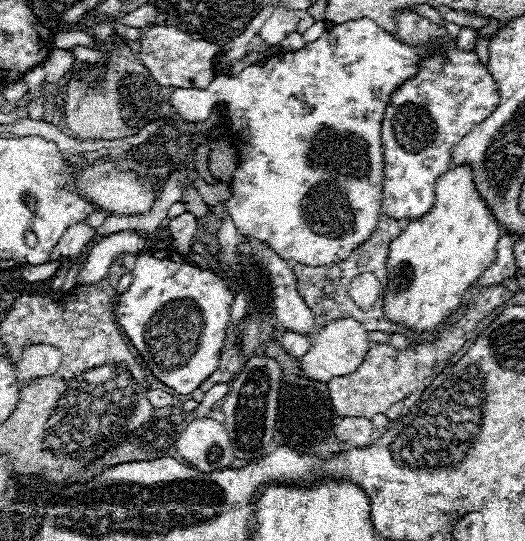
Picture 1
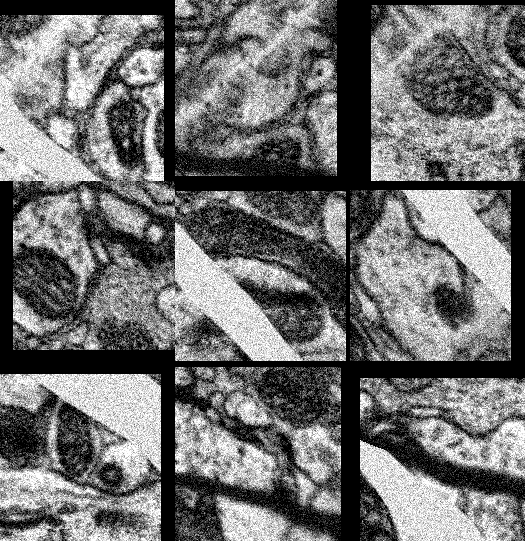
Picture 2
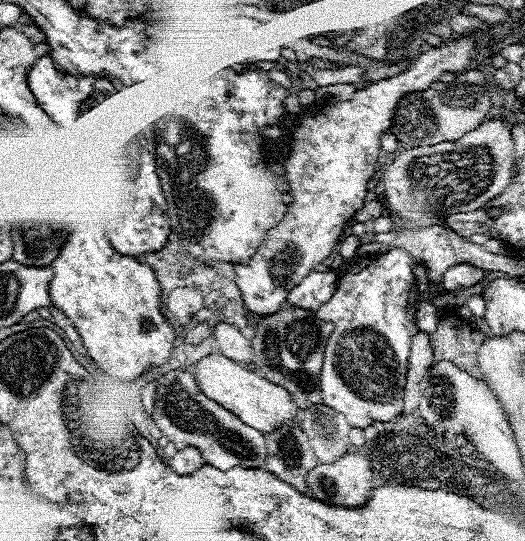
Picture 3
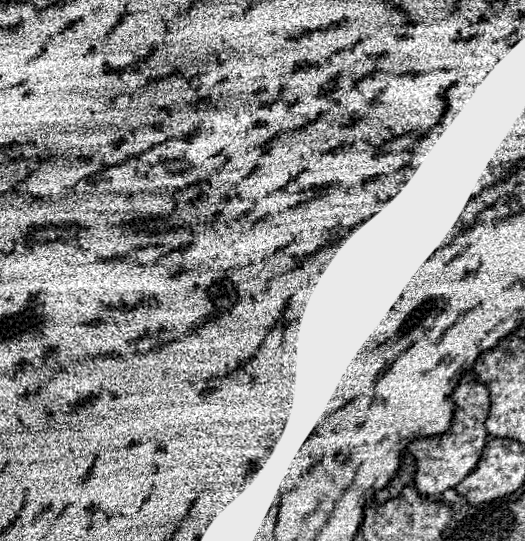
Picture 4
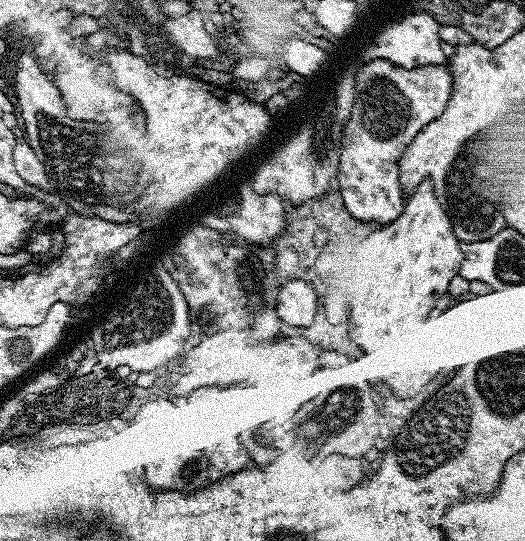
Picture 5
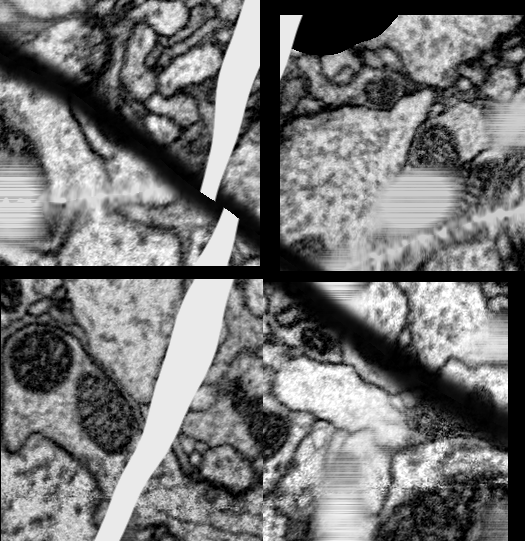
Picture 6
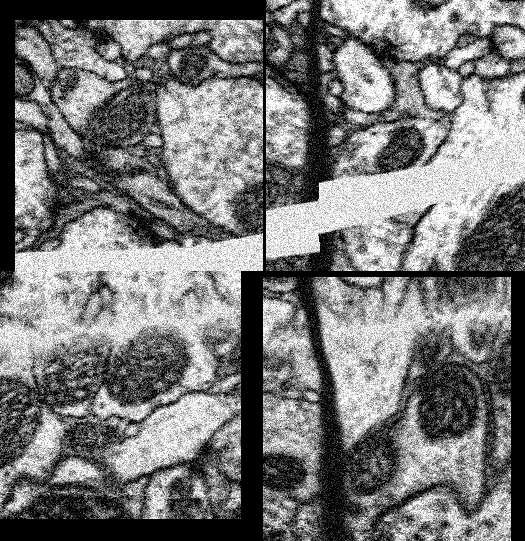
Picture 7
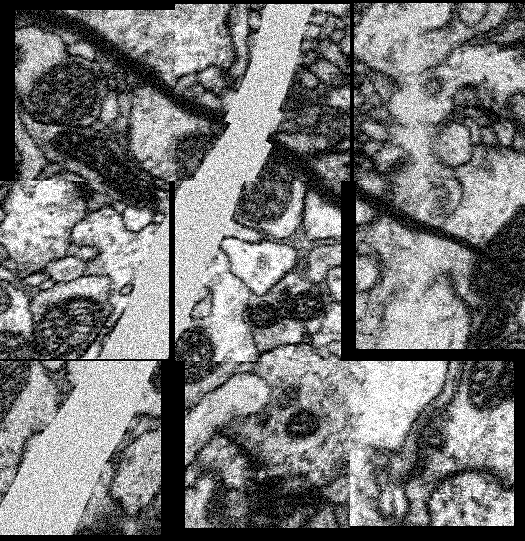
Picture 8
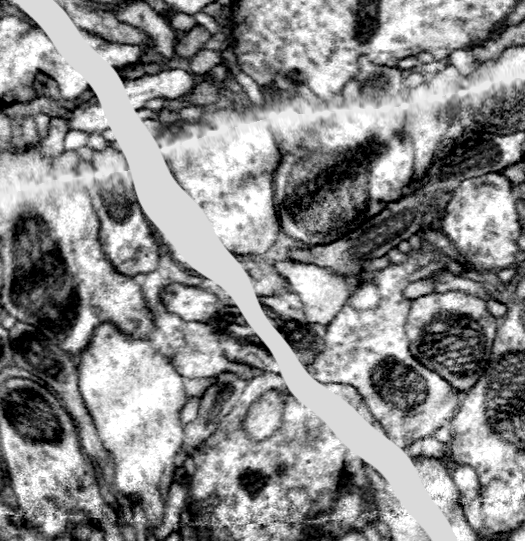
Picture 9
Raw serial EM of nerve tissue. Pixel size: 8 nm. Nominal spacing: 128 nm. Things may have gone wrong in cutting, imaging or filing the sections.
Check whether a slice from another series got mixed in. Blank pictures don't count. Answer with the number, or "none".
4

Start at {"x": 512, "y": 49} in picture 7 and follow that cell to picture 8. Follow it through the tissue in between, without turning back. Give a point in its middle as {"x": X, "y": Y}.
{"x": 524, "y": 113}

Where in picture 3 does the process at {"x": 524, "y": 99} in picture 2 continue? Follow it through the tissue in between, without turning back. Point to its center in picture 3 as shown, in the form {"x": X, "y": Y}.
{"x": 190, "y": 460}

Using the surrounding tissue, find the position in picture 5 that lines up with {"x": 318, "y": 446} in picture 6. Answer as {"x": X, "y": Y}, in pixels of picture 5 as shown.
{"x": 217, "y": 457}

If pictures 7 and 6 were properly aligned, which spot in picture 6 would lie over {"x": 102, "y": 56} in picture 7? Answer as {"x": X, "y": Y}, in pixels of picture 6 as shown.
{"x": 475, "y": 94}

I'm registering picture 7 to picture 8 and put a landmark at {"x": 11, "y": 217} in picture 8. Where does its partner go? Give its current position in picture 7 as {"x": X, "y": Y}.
{"x": 66, "y": 244}

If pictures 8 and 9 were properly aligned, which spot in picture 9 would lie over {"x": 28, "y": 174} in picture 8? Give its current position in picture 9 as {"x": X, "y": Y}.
{"x": 517, "y": 180}

